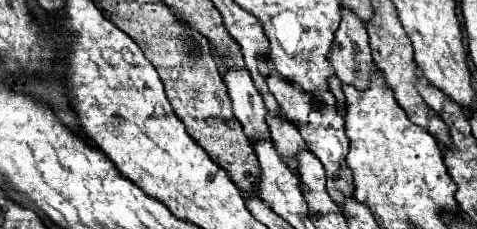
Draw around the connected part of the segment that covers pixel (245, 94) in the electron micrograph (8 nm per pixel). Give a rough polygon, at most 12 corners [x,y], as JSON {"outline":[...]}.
{"outline":[[248,70],[224,82],[250,144],[270,140],[266,106]]}

